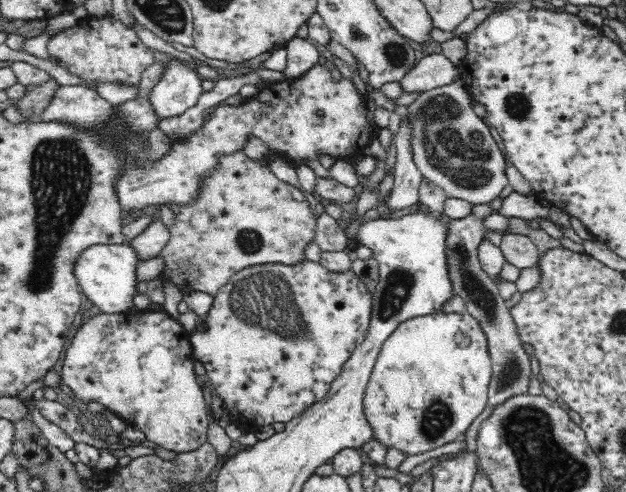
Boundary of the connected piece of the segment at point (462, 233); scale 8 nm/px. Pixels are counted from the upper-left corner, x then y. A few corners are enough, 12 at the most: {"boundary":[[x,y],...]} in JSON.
{"boundary":[[471,204],[446,242],[454,291],[486,337],[484,405],[528,394],[532,357],[497,282],[482,272],[484,222]]}

